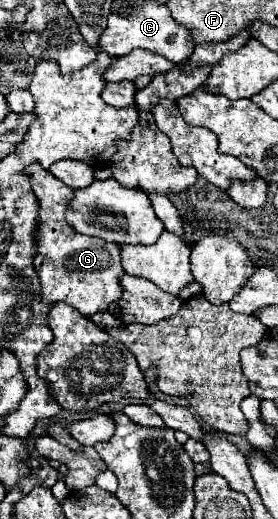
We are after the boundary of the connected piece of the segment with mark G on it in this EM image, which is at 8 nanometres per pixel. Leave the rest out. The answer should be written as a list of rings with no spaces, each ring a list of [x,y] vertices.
[[[40,164],[28,166],[26,172],[32,176],[32,188],[40,202],[40,226],[36,238],[38,252],[34,256],[34,268],[40,278],[42,300],[48,304],[66,302],[84,316],[106,312],[108,306],[120,300],[124,292],[120,286],[120,278],[124,276],[120,266],[120,244],[76,234],[76,230],[72,230],[66,220],[68,200],[72,200],[74,190],[44,170]]]

